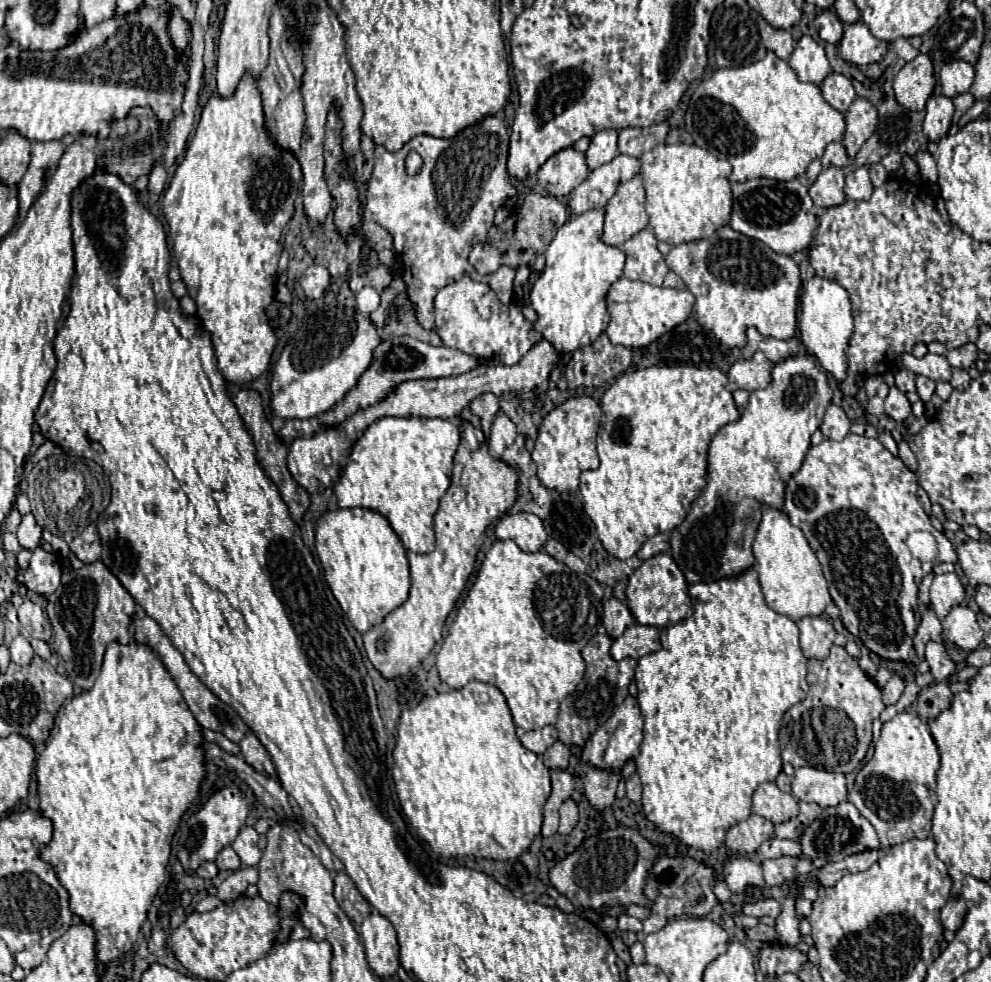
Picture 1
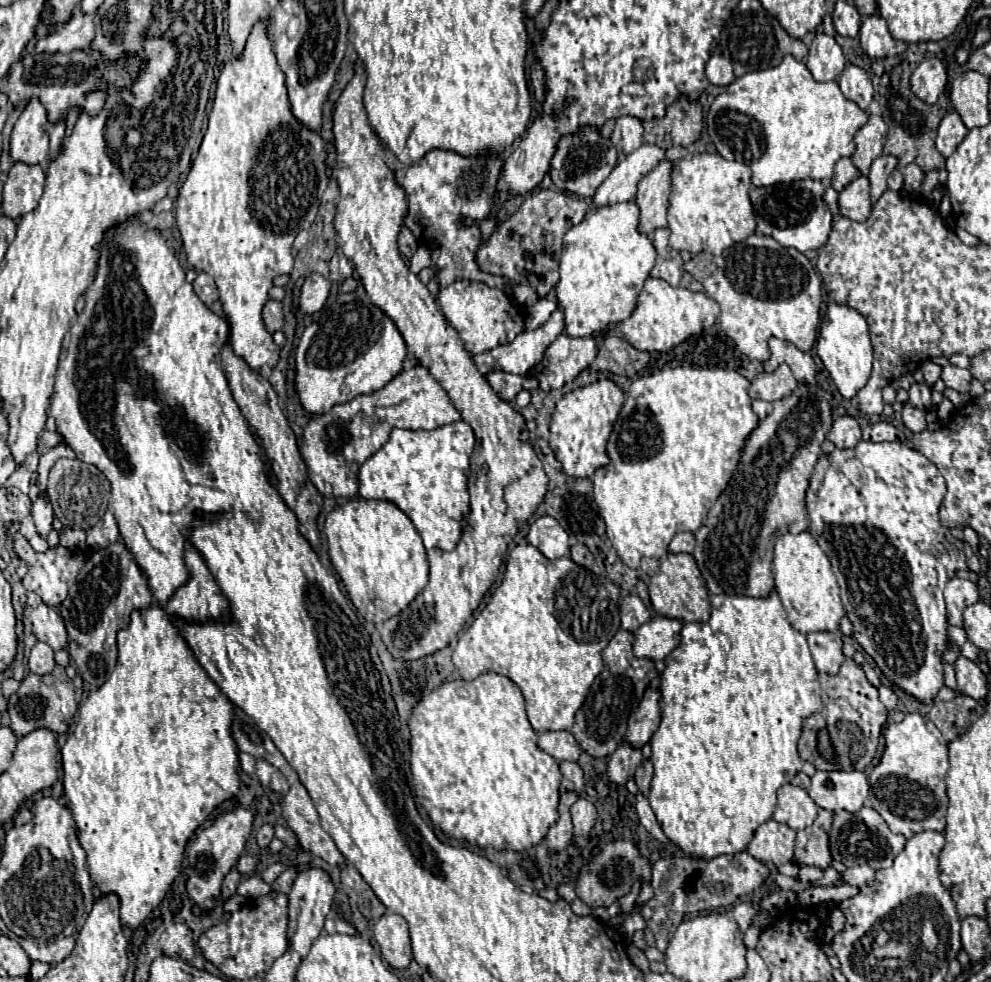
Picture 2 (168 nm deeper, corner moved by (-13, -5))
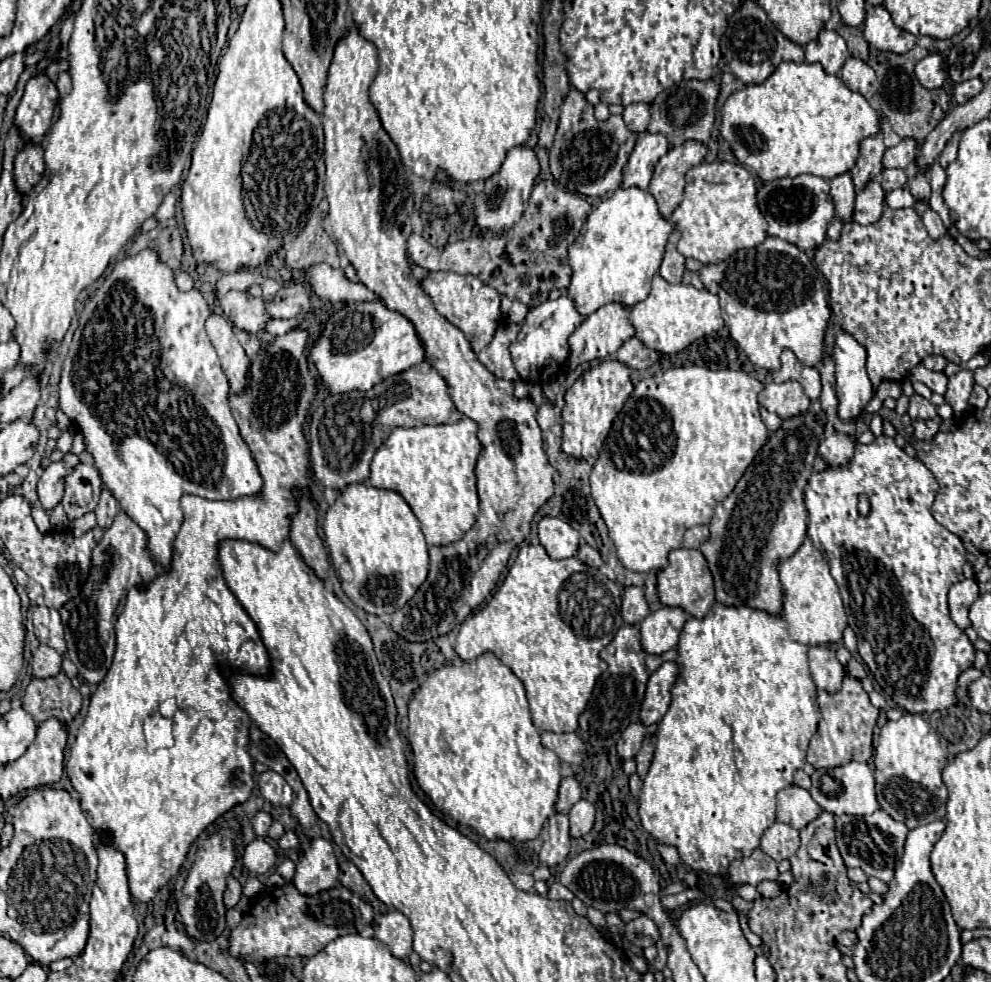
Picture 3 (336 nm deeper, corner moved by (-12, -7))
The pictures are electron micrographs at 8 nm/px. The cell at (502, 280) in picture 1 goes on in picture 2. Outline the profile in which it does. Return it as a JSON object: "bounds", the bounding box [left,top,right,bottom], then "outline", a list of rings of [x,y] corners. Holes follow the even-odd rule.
{"bounds":[395,150,505,288],"outline":[[[431,150],[419,164],[395,172],[397,182],[405,188],[409,200],[409,214],[405,218],[405,226],[415,234],[417,240],[431,240],[431,258],[435,262],[435,268],[439,268],[437,278],[441,286],[463,278],[481,280],[497,288],[505,286],[503,278],[483,274],[479,266],[475,266],[475,250],[481,242],[479,226],[461,228],[457,224],[461,216],[469,216],[473,220],[483,220],[489,216],[501,166],[503,156],[465,158],[449,150]]]}

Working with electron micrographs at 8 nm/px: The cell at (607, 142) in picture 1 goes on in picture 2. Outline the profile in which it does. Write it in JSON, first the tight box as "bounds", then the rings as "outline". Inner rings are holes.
{"bounds":[611,116,643,156],"outline":[[[635,116],[617,118],[611,142],[621,150],[623,156],[631,154],[631,150],[637,150],[643,144],[643,122]]]}

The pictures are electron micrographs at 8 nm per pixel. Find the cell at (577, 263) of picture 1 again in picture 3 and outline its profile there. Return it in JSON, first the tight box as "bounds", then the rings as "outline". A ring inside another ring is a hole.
{"bounds":[568,188,672,316],"outline":[[[618,188],[610,198],[602,200],[600,206],[594,207],[586,218],[586,224],[582,226],[582,232],[578,234],[578,240],[574,240],[568,248],[568,262],[572,268],[568,296],[574,300],[578,312],[582,316],[590,316],[598,308],[612,302],[632,308],[634,304],[646,300],[646,296],[650,294],[650,282],[660,268],[670,230],[672,224],[660,216],[656,200],[640,188]]]}

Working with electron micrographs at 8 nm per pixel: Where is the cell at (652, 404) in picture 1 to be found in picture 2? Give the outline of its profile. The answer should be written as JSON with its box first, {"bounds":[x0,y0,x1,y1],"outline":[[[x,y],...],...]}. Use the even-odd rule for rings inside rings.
{"bounds":[591,366,759,568],"outline":[[[679,366],[641,376],[627,390],[625,404],[607,442],[611,462],[597,468],[591,481],[607,536],[629,568],[639,568],[641,558],[665,556],[677,532],[695,532],[705,522],[709,508],[727,488],[749,434],[759,426],[747,394],[749,384],[751,382],[735,370]]]}

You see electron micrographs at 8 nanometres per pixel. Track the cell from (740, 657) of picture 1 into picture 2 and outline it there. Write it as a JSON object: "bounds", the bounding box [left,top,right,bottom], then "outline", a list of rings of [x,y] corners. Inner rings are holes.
{"bounds":[647,592,823,860],"outline":[[[777,592],[767,598],[719,594],[709,600],[709,622],[685,624],[679,646],[665,658],[667,668],[661,676],[663,718],[651,738],[655,774],[647,794],[665,836],[685,854],[703,860],[743,852],[755,830],[773,816],[777,788],[789,784],[803,768],[797,754],[803,720],[823,710],[807,640],[787,622]]]}

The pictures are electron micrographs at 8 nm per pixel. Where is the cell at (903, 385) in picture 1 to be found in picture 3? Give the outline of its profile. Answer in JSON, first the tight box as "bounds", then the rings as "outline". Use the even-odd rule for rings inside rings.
{"bounds":[908,394,936,420],"outline":[[[914,394],[914,396],[910,396],[908,414],[910,414],[910,418],[920,418],[920,420],[936,418],[936,406],[932,406],[926,398]]]}

